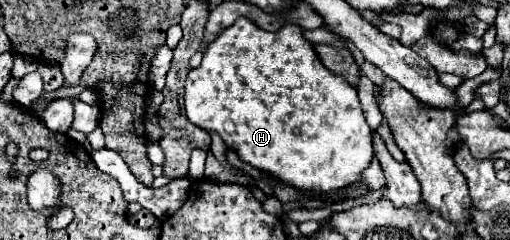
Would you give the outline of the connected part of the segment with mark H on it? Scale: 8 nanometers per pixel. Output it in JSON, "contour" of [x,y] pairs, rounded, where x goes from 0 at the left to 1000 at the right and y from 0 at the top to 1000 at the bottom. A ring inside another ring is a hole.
{"contour":[[[482,71],[463,79],[459,104],[439,121],[408,188],[392,279],[373,296],[361,421],[365,479],[380,521],[427,554],[443,613],[463,629],[478,679],[580,788],[627,788],[643,804],[682,779],[702,754],[733,646],[729,538],[714,496],[698,371],[635,288],[616,188],[596,163],[588,113],[569,96],[549,138],[529,138]]]}

